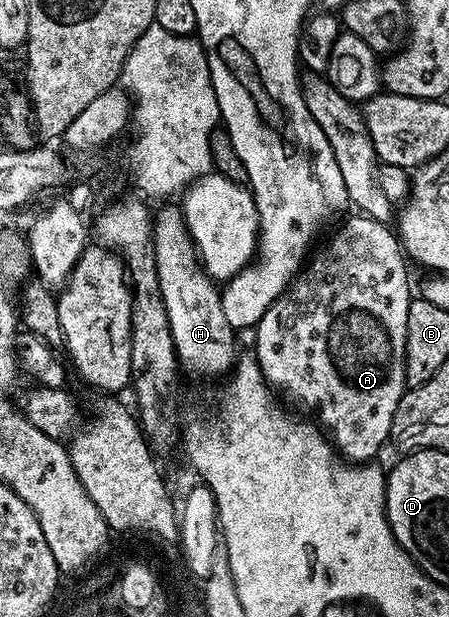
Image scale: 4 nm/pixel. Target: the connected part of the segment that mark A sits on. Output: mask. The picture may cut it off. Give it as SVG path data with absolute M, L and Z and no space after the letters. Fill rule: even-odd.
M361 213L355 214L355 216L355 219L348 220L347 223L344 224L343 227L331 237L330 244L328 244L318 256L315 254L313 258L311 258L309 262L303 266L302 270L298 272L294 282L286 288L286 292L268 308L268 310L264 313L264 317L260 317L258 326L253 332L253 335L255 334L255 347L252 348L252 351L258 360L260 369L264 373L266 382L270 384L271 388L273 388L275 392L281 393L283 396L286 394L287 397L290 398L294 403L303 403L303 405L306 406L310 411L318 411L318 416L316 416L317 422L321 424L321 426L328 432L328 438L330 442L334 444L339 455L350 461L370 461L375 458L374 454L376 454L382 446L387 446L390 437L390 430L392 429L392 417L396 417L396 405L400 405L400 397L406 392L406 390L408 390L406 385L406 338L408 337L408 329L406 326L408 325L408 309L410 308L412 292L410 292L410 279L408 276L406 276L406 263L408 264L408 259L402 250L402 245L397 234L395 234L395 232L391 230L387 224L382 223L378 219L372 219L370 216Z

